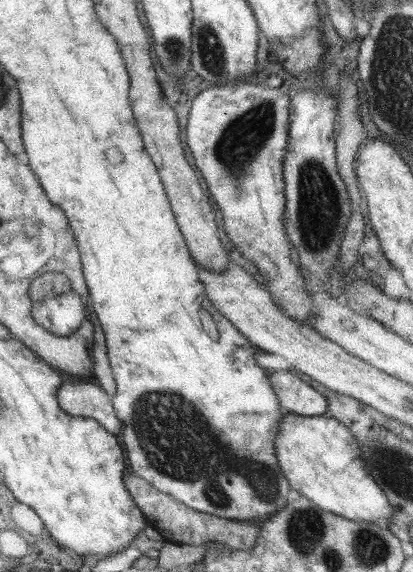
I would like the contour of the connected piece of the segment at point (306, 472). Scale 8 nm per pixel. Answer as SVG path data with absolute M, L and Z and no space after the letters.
M288 412L280 422L274 442L279 465L292 489L315 502L322 510L348 520L372 522L388 528L388 520L393 515L393 504L390 504L380 485L376 484L376 479L366 466L364 456L360 454L356 438L343 422L324 415L307 417Z

